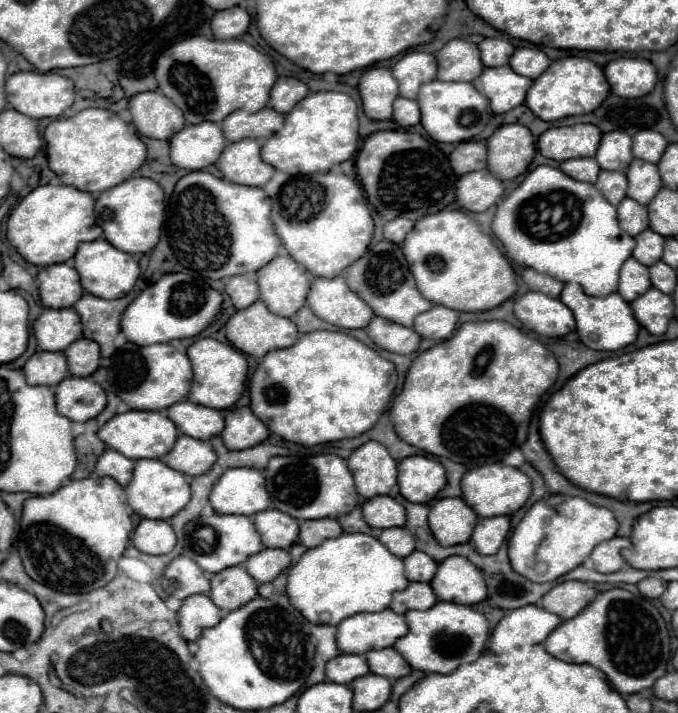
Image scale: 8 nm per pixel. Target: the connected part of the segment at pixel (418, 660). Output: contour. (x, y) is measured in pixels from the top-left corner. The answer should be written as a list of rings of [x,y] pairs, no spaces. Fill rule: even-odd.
[[[438,601],[428,611],[408,611],[406,623],[410,631],[400,637],[394,647],[408,659],[408,663],[424,673],[452,673],[462,663],[472,663],[486,649],[488,621],[472,607]]]

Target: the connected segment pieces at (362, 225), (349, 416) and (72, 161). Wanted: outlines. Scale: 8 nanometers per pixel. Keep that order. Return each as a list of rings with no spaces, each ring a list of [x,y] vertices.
[[[314,173],[290,179],[272,199],[272,221],[288,255],[316,277],[336,277],[370,245],[374,223],[358,183],[344,173]]]
[[[312,331],[286,349],[274,349],[264,355],[250,377],[250,409],[276,435],[286,441],[314,447],[330,441],[342,441],[372,429],[388,407],[396,389],[396,369],[372,347],[342,331]]]
[[[84,109],[68,119],[54,119],[46,131],[46,153],[50,169],[64,185],[80,191],[106,191],[126,181],[146,159],[146,145],[140,141],[134,125],[124,123],[108,109]]]

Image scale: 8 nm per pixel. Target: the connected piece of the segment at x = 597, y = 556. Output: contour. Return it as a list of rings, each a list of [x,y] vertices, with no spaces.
[[[614,537],[610,541],[600,543],[590,555],[590,561],[594,563],[594,569],[600,571],[600,573],[614,573],[614,571],[622,569],[624,559],[622,559],[620,551],[626,549],[626,547],[632,547],[632,543],[624,537]]]

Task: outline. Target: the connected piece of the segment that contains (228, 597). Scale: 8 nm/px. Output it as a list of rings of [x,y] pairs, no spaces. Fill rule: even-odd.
[[[240,565],[228,567],[212,577],[210,599],[224,611],[234,611],[258,595],[258,583]]]

